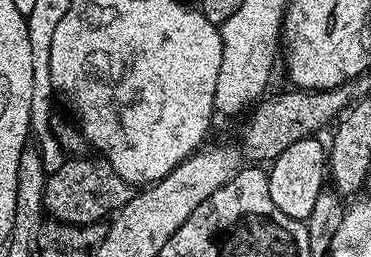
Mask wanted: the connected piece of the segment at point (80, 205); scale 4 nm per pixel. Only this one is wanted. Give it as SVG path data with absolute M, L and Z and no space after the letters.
M86 157L67 158L66 162L60 165L60 169L47 174L42 205L45 214L51 220L59 223L74 223L77 227L87 227L89 223L96 223L113 216L124 205L128 205L128 201L132 201L132 197L136 193L135 184L124 181L124 177L120 177L120 173L116 173L116 169L112 169L112 165L101 158L82 158Z

